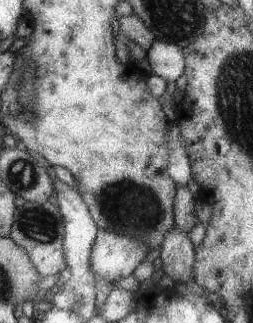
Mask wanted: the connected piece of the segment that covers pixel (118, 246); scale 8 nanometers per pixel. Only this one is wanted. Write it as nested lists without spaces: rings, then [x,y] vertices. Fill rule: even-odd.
[[[99,229],[90,252],[91,270],[112,284],[132,274],[150,251],[145,241]]]

